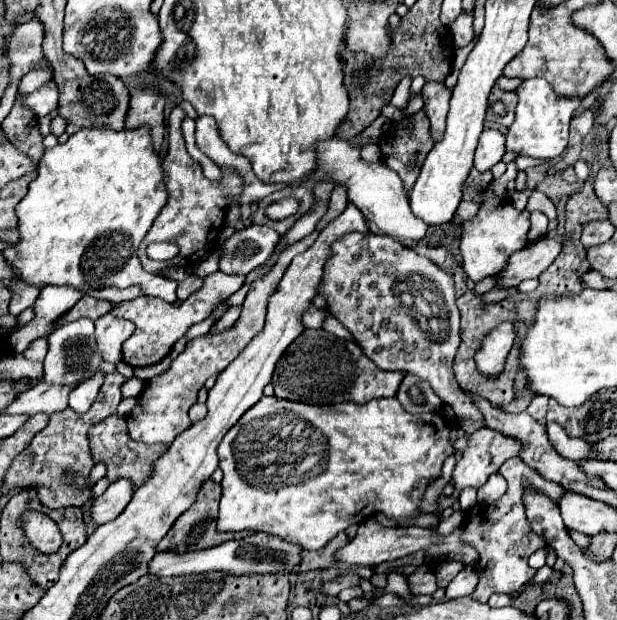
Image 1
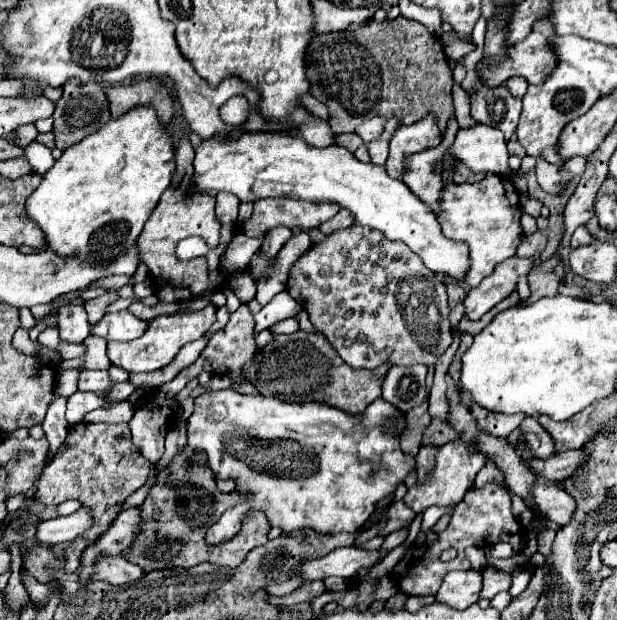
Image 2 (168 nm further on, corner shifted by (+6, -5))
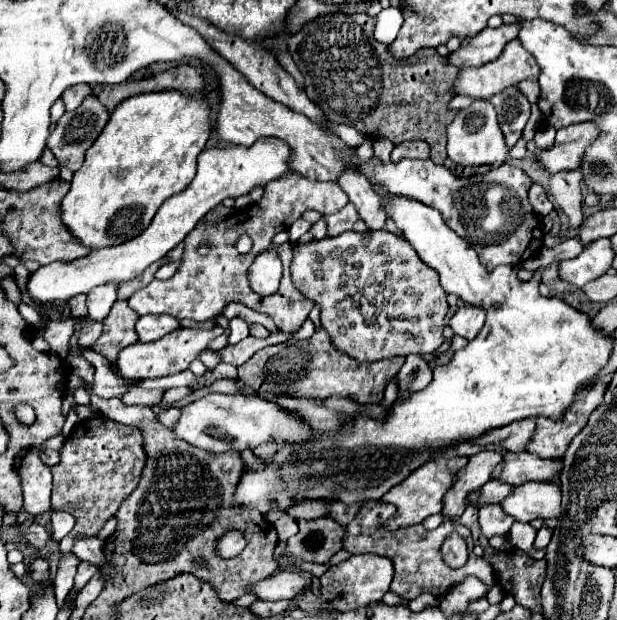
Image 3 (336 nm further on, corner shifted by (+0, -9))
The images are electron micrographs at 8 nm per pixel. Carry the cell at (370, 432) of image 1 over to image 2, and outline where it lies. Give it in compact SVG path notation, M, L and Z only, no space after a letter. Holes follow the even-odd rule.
M232 388L198 396L194 400L194 414L186 420L188 448L206 454L208 466L214 470L216 478L234 478L236 488L248 492L248 502L228 510L208 528L206 544L222 544L228 538L232 540L240 530L246 510L266 512L272 528L280 526L284 534L290 534L290 530L296 528L312 528L320 534L356 532L370 518L376 502L394 492L396 486L416 468L414 458L400 450L400 440L392 434L396 412L398 410L382 398L376 398L362 416L352 416L318 402L278 402L278 398L272 396L238 394Z

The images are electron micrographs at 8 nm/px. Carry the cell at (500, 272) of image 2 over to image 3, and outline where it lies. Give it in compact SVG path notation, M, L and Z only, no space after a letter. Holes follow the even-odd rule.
M462 306L454 318L450 320L450 326L454 328L456 336L462 336L466 340L476 338L476 334L482 330L484 324L484 310L476 310L474 306Z

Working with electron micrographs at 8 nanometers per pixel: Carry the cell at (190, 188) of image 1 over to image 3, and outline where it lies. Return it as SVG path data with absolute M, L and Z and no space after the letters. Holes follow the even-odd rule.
M290 172L284 178L270 182L264 188L264 196L260 198L260 202L256 202L252 208L240 210L224 222L200 220L196 224L196 228L184 238L182 264L176 270L176 274L168 280L152 280L146 288L134 292L128 298L128 306L140 316L142 314L170 314L174 318L192 318L196 322L204 322L214 316L220 316L222 308L228 302L242 302L256 312L268 314L282 332L296 332L304 324L304 320L308 318L308 312L314 308L314 304L310 300L306 300L294 288L294 284L290 280L290 262L292 262L292 254L294 254L292 244L278 246L278 256L284 266L278 294L262 298L252 292L250 280L248 280L250 264L254 262L254 258L260 252L270 250L270 246L272 246L270 240L276 234L276 228L284 230L284 224L282 224L284 220L292 220L294 214L298 220L306 210L316 210L323 216L336 214L346 204L348 204L348 196L344 194L344 190L340 190L340 186L336 186L336 182L318 182L318 180L312 182L300 174ZM242 234L252 234L254 244L252 244L252 252L248 252L248 254L240 254L236 250L236 240ZM208 240L212 244L210 254L198 256L196 254L198 244L208 242Z

